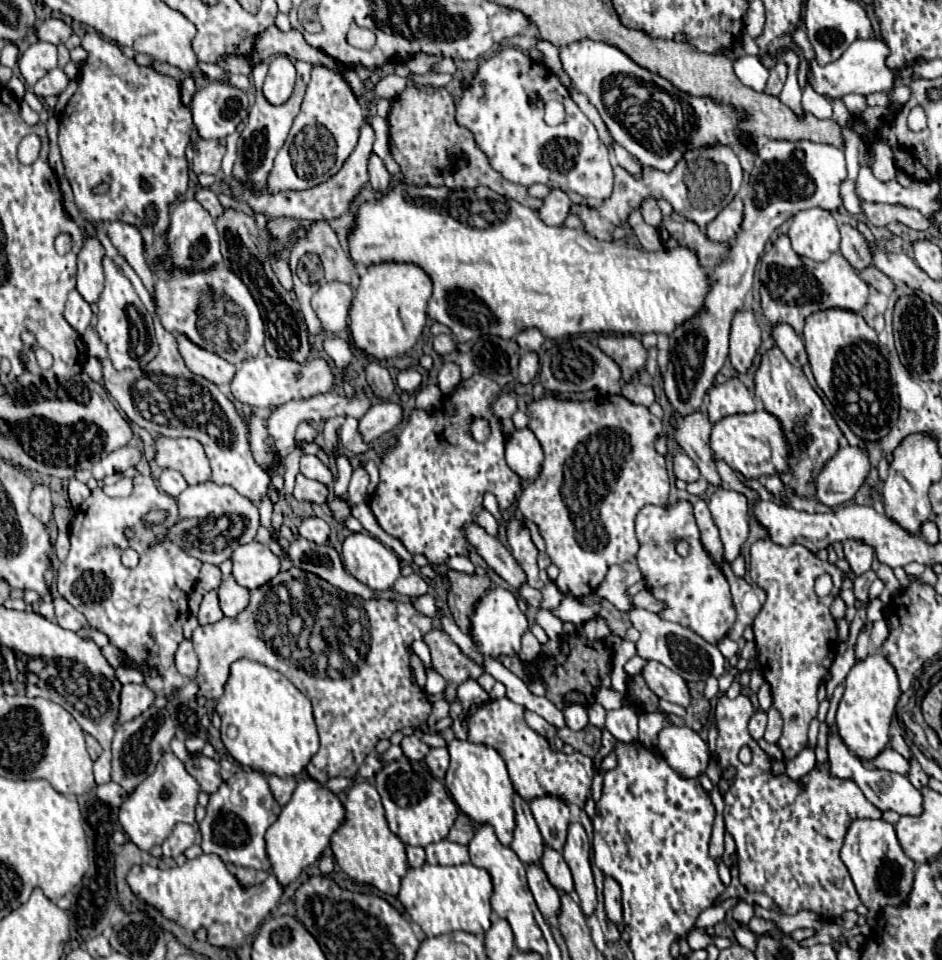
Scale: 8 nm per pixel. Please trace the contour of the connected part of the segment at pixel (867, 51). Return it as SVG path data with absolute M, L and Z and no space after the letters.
M857 39L837 61L827 63L827 65L819 65L817 59L813 59L809 63L809 71L807 71L807 81L811 83L811 87L823 95L825 99L831 101L833 105L833 119L841 125L841 127L851 127L853 125L853 117L847 111L843 97L849 93L859 93L859 95L871 95L871 93L879 93L879 91L891 91L893 89L893 81L897 77L911 77L911 65L899 71L891 71L885 65L885 57L887 57L889 49L883 41L879 39Z

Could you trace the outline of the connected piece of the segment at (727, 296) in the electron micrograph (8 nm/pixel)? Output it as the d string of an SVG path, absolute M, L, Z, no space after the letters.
M771 139L757 149L749 177L749 193L745 197L743 227L729 249L727 261L711 273L715 283L705 299L705 309L701 315L677 327L669 337L669 367L663 379L665 395L677 415L691 415L691 411L697 411L707 391L715 385L715 375L721 371L729 353L731 319L735 317L735 311L743 307L745 295L751 291L755 265L761 259L775 227L783 225L803 209L821 207L825 211L837 211L843 207L839 185L845 179L845 155L833 145Z

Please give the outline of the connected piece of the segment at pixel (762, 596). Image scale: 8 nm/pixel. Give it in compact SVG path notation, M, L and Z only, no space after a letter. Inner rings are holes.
M721 563L721 569L731 585L731 595L733 604L736 610L735 625L731 627L731 631L727 633L729 639L739 641L745 627L749 627L755 619L755 615L761 611L762 606L766 601L766 593L757 585L749 585L745 583L745 579L737 579L731 571L729 563Z

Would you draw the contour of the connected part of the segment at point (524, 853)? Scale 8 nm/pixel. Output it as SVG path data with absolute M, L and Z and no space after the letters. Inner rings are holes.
M515 795L515 833L513 833L513 843L511 849L517 853L517 857L521 859L523 865L527 863L535 863L541 865L541 857L543 857L543 837L539 833L539 827L531 815L529 803L525 799L521 799L519 795Z

